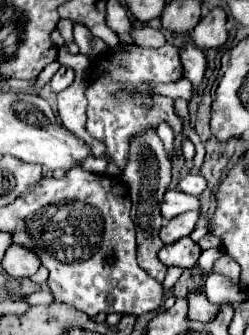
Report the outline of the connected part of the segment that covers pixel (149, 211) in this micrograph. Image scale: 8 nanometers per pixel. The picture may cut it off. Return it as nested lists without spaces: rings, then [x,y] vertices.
[[[145,132],[145,136],[137,136],[133,144],[129,144],[129,164],[123,170],[123,182],[129,188],[129,196],[133,200],[133,222],[137,228],[137,260],[139,266],[145,268],[157,282],[163,282],[165,278],[165,266],[157,260],[157,252],[165,246],[157,232],[163,224],[161,216],[161,200],[165,190],[169,188],[171,182],[171,158],[165,152],[165,146],[161,138],[155,132]]]

